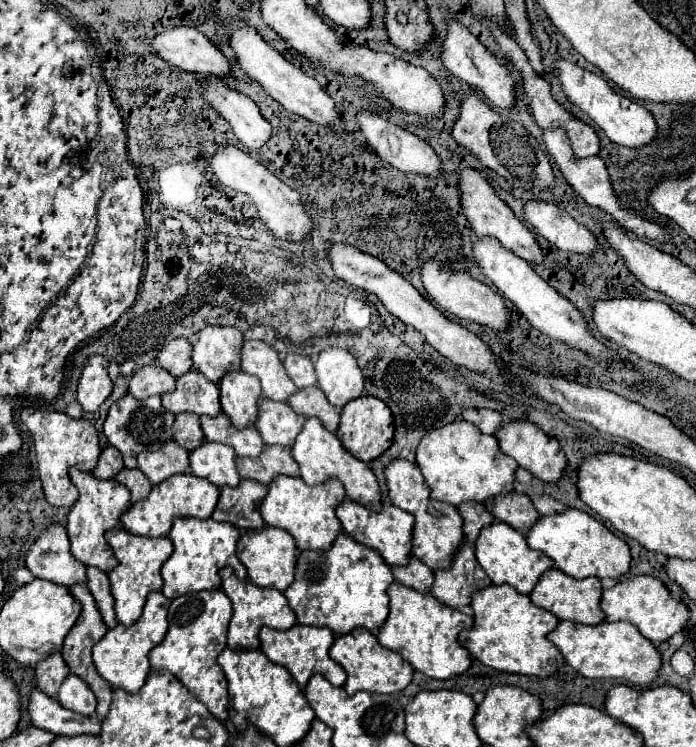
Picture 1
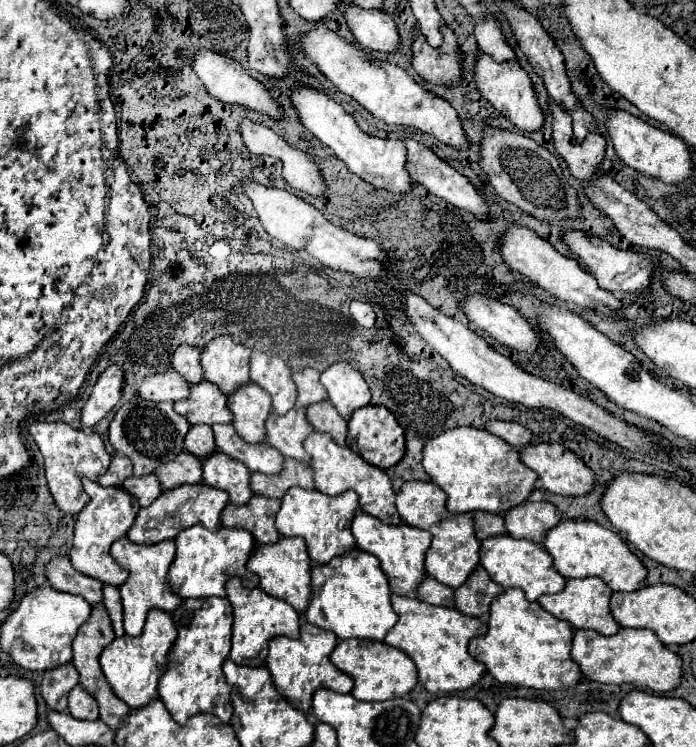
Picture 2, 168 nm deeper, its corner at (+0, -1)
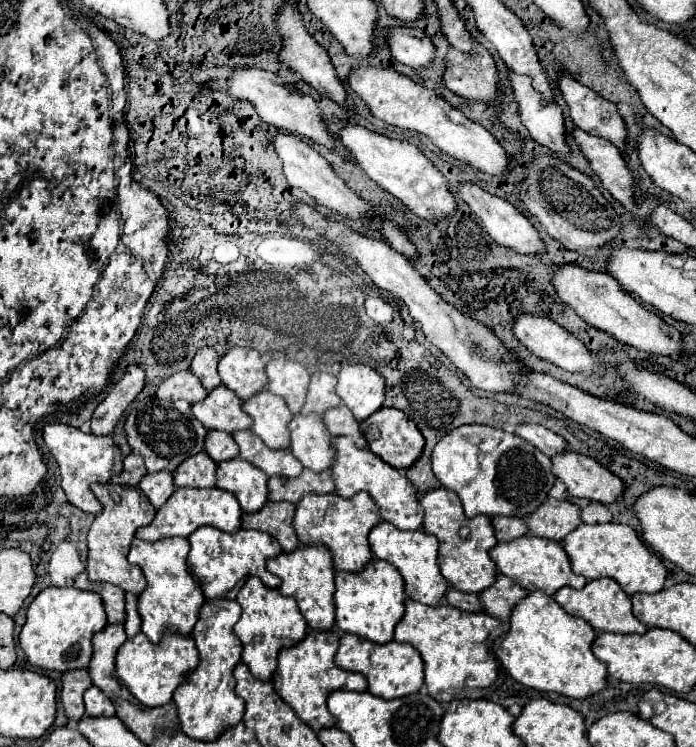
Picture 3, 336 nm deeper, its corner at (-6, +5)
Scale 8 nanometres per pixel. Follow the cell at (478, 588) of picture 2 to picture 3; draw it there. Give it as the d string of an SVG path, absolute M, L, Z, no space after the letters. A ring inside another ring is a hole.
M498 575L496 583L490 589L480 593L480 601L482 601L488 615L492 615L492 617L496 617L500 621L508 621L512 609L526 595L528 595L528 591L522 589L518 583L514 583L510 577Z

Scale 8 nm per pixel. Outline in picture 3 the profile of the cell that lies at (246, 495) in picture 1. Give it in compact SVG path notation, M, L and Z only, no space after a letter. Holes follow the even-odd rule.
M282 501L282 505L278 503L266 503L258 513L250 513L250 515L244 515L242 519L242 527L244 529L258 529L258 531L264 531L268 535L272 535L286 553L292 553L296 547L300 547L300 541L296 537L296 531L292 527L292 519L294 519L294 511L296 511L296 505L290 505L286 501Z

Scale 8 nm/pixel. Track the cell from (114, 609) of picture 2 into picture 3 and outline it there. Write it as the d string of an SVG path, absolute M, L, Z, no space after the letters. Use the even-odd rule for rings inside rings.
M126 593L126 621L124 629L128 637L134 637L140 633L140 613L138 613L138 597L134 593Z

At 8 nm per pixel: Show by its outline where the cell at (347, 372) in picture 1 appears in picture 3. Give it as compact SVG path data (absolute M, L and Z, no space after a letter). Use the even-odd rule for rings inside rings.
M344 365L338 375L336 393L354 417L364 421L384 403L384 377L366 365Z

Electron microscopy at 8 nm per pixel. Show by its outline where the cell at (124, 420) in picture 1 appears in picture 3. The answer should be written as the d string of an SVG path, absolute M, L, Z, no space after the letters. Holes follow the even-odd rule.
M136 401L128 411L126 435L134 453L142 455L148 473L174 471L184 459L204 451L204 439L208 429L194 417L192 405L188 401Z

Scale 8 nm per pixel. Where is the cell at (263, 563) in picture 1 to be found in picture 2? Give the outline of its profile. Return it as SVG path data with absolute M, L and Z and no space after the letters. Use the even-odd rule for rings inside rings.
M280 537L276 543L270 545L256 545L246 567L248 571L256 573L260 577L260 589L268 595L274 595L278 599L284 599L290 603L298 613L304 611L308 605L308 593L310 593L310 565L306 553L306 543L300 537Z

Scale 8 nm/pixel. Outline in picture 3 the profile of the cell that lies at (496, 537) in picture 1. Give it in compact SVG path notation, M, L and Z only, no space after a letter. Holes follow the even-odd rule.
M526 535L516 541L510 541L510 543L498 543L490 551L490 557L502 575L512 577L512 581L522 585L522 589L526 589L526 591L540 589L546 595L554 595L560 587L566 587L566 585L574 587L574 589L582 589L586 585L586 577L576 575L572 571L570 559L568 559L568 553L564 551L564 547L550 539Z

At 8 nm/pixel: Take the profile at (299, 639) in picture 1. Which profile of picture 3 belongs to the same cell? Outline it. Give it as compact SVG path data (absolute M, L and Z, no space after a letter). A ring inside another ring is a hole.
M310 631L304 641L300 641L298 645L294 645L290 649L282 649L278 655L278 669L272 679L274 689L292 707L296 717L300 721L304 721L308 727L312 727L314 731L336 725L336 719L330 715L328 705L326 705L326 699L332 691L344 689L344 691L362 693L368 687L368 681L364 675L344 671L334 665L334 655L338 651L338 643L340 643L338 631L324 631L324 633Z

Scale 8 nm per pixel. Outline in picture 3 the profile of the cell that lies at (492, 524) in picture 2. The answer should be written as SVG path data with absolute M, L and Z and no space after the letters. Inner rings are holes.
M494 517L492 525L496 529L498 541L514 541L518 537L528 535L528 525L524 519L518 517Z

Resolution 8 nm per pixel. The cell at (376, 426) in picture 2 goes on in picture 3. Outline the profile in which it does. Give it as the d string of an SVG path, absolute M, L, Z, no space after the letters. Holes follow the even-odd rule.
M382 407L374 417L368 417L366 421L360 423L362 427L362 433L368 441L368 447L374 455L378 455L380 459L384 459L388 465L396 467L396 469L408 469L412 467L418 457L422 455L424 451L424 437L422 433L418 431L418 427L398 409L386 409Z

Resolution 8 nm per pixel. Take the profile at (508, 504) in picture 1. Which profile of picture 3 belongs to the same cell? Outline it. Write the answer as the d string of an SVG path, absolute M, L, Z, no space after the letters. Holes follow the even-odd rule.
M548 499L546 505L538 507L528 517L530 535L544 537L550 541L564 541L564 537L580 525L580 507L570 501Z

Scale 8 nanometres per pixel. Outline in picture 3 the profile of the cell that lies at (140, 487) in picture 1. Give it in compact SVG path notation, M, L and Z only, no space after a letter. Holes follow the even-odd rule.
M158 471L158 473L148 473L142 481L140 481L140 489L144 491L144 495L150 499L150 503L160 509L170 495L174 493L174 481L170 485L170 473L168 471Z

